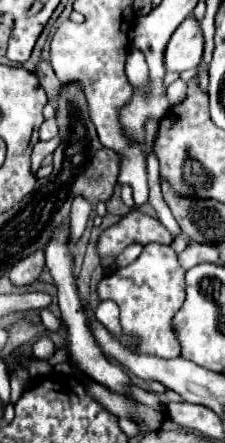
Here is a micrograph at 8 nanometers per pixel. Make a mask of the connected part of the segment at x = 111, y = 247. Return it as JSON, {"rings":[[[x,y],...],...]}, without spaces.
{"rings":[[[131,210],[117,224],[101,232],[97,240],[97,254],[99,258],[117,258],[131,244],[171,244],[171,240],[173,238],[169,230],[163,224],[159,224],[159,220],[147,218],[139,210]]]}

